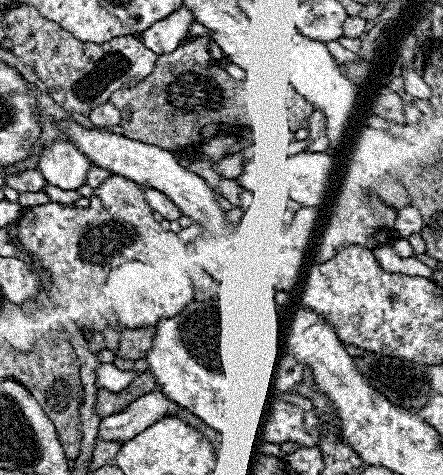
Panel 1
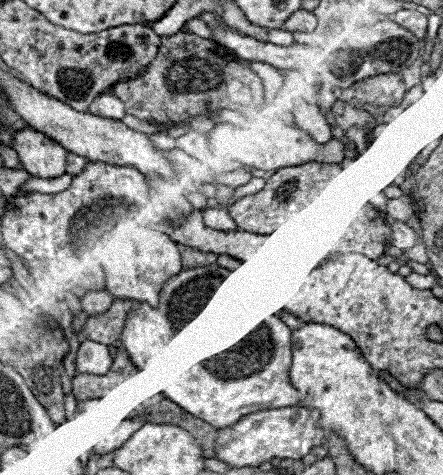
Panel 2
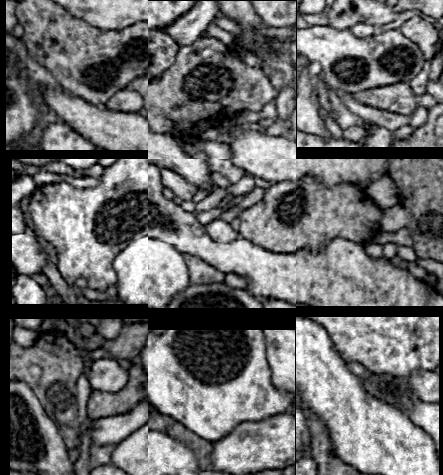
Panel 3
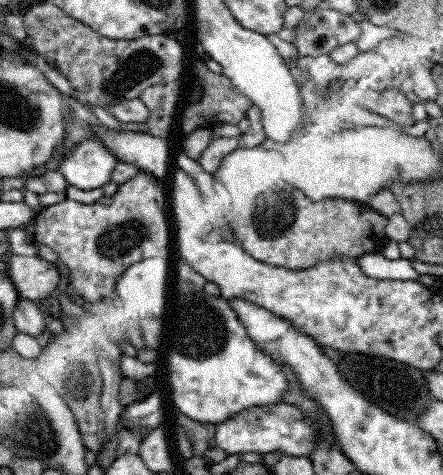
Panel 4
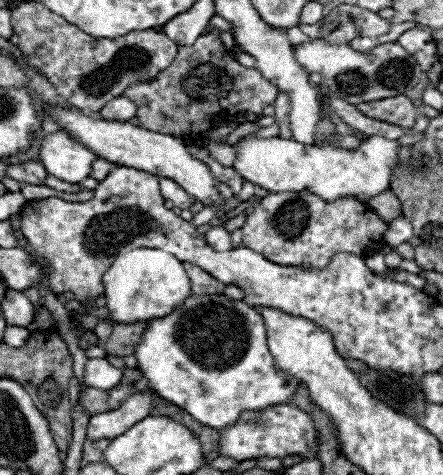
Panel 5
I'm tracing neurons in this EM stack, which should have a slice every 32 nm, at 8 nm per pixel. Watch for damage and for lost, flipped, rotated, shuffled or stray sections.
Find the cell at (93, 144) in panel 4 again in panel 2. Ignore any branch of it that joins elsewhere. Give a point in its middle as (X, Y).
(42, 157)

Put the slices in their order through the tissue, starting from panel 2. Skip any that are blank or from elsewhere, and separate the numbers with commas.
2, 3, 5, 1, 4

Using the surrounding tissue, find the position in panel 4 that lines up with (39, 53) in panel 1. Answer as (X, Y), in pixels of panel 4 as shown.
(60, 53)

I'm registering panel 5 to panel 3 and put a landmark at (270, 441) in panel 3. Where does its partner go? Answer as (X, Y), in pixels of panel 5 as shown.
(271, 428)

